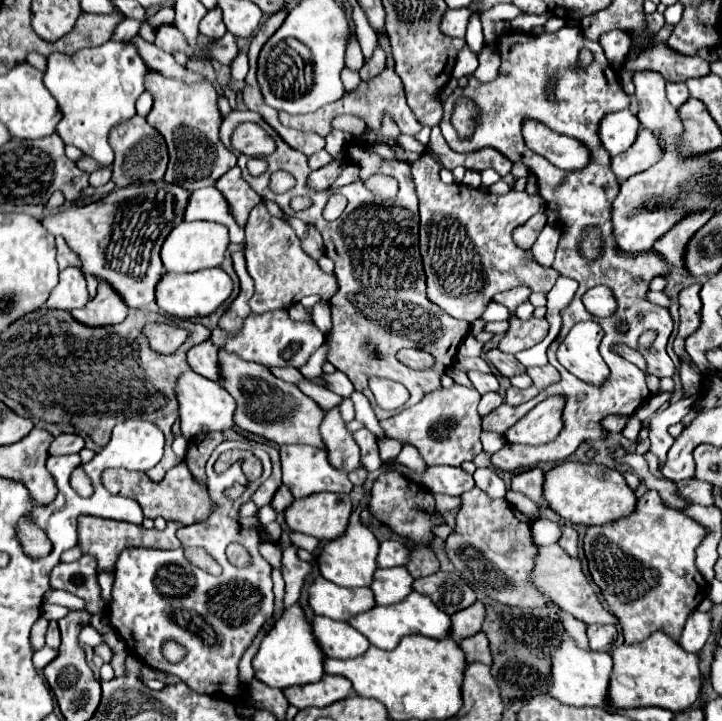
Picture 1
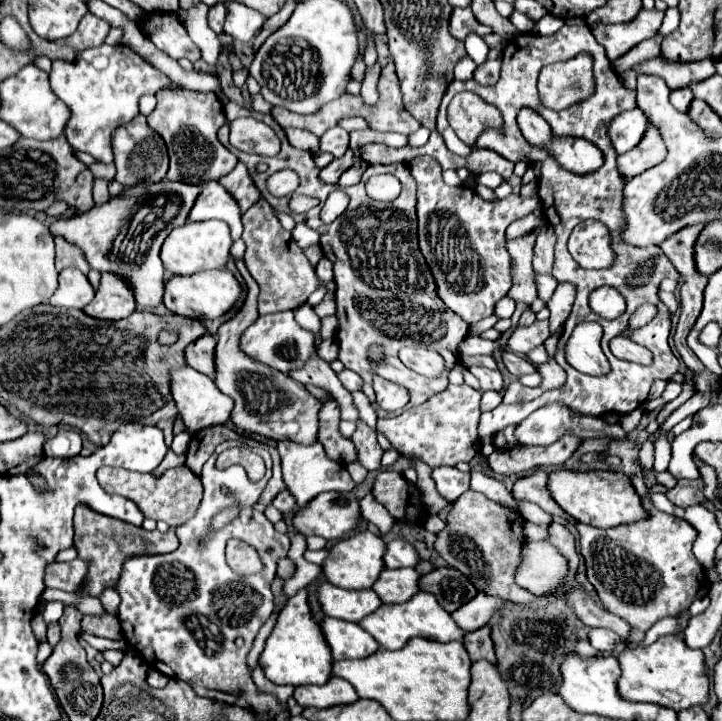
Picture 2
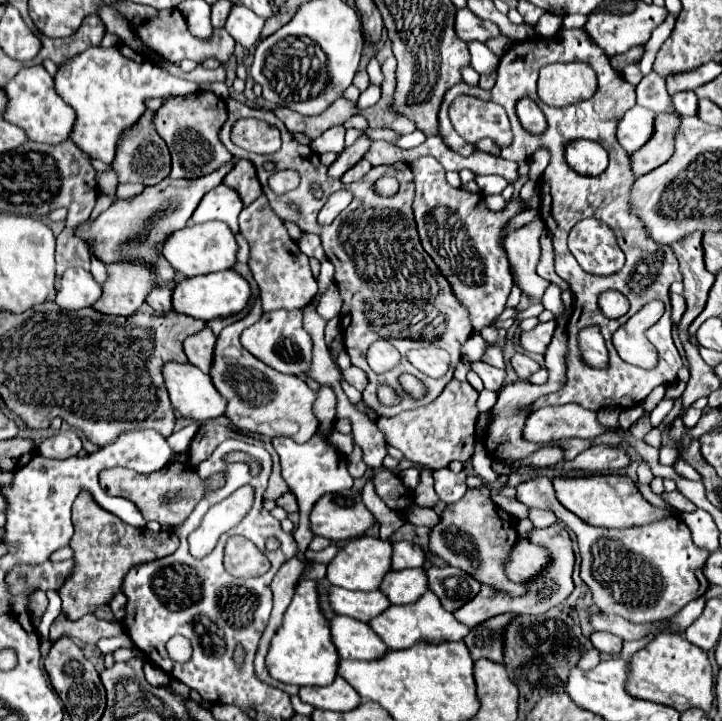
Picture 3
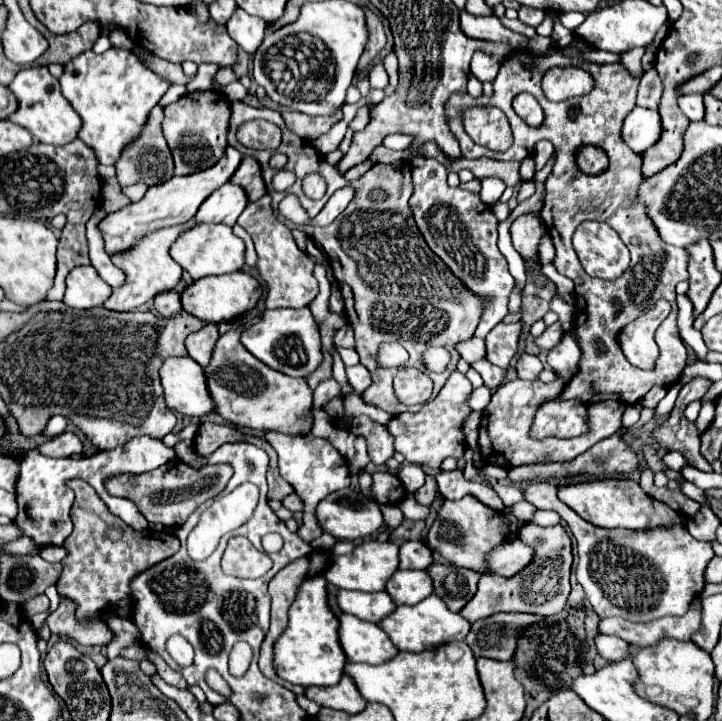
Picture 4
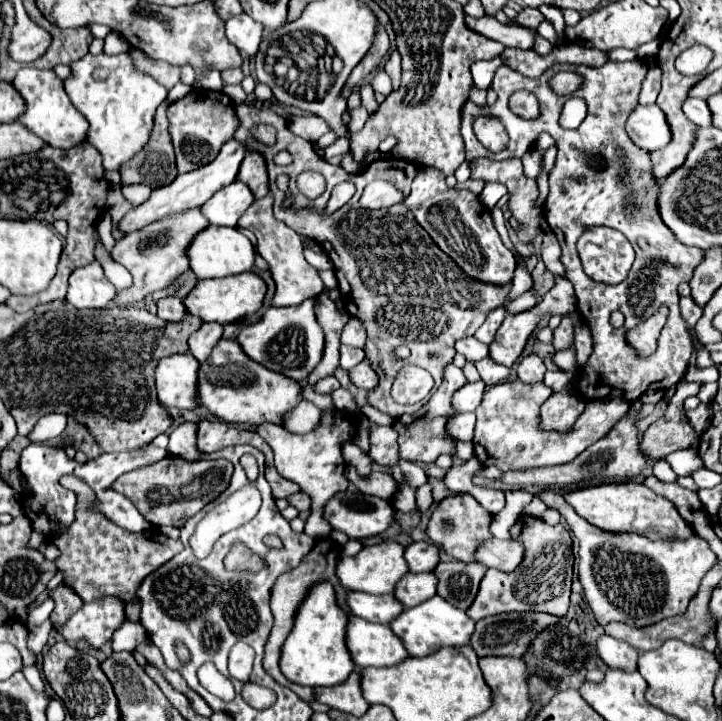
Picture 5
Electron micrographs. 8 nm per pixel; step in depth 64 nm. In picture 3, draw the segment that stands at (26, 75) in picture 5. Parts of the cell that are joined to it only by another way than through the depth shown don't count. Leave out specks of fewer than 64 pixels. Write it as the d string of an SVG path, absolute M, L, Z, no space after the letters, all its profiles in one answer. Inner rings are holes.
M30 66L22 68L6 86L8 94L8 110L4 114L4 120L10 124L20 126L30 140L44 142L44 144L60 144L70 138L76 114L72 106L68 106L58 92L54 90L54 78L46 72L44 66Z

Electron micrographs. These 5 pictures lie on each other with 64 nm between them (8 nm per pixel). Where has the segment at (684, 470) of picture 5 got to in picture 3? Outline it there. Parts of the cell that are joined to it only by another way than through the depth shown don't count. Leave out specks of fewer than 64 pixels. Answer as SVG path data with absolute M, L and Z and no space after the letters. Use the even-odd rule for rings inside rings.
M670 446L660 448L660 464L672 466L672 464L676 464L676 460L678 460L678 451L676 448L671 448Z

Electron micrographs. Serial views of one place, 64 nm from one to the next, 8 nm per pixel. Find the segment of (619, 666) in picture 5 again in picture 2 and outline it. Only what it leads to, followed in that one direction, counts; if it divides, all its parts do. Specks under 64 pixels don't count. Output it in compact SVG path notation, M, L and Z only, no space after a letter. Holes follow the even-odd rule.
M592 628L588 638L590 638L590 644L600 652L612 652L620 642L618 634L612 634L612 630L604 630L604 628Z

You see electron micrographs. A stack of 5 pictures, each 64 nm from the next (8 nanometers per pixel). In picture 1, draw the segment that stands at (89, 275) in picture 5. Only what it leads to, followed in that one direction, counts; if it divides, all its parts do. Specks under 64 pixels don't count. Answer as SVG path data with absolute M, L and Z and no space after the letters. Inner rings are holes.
M66 268L60 272L60 282L52 290L46 306L48 308L60 308L60 310L74 310L86 306L90 300L86 278L80 272L80 268Z

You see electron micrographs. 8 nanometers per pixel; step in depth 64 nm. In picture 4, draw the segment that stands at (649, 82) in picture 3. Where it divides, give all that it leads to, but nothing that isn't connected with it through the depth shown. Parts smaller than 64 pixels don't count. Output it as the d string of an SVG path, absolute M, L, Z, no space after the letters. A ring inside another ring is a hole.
M654 68L646 70L642 80L640 80L640 88L638 88L638 106L644 108L658 108L660 104L660 94L662 94L662 82L660 76Z

